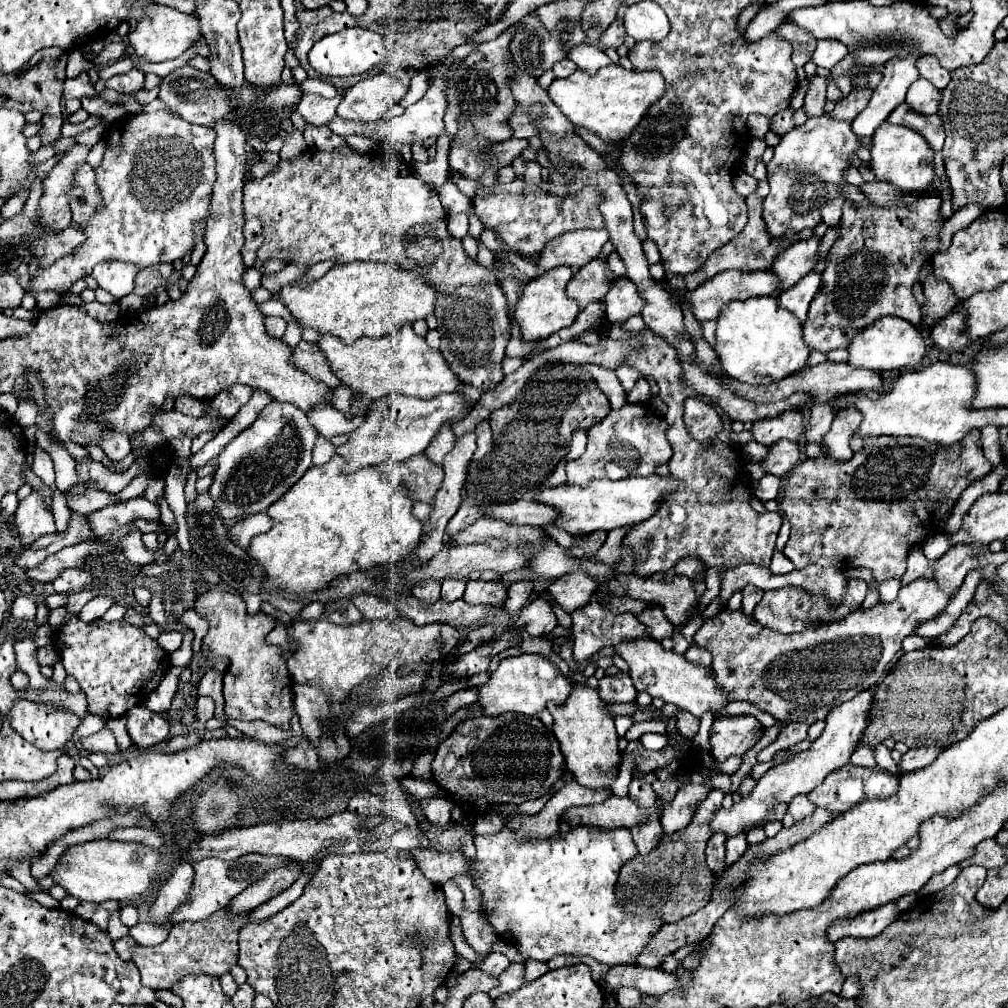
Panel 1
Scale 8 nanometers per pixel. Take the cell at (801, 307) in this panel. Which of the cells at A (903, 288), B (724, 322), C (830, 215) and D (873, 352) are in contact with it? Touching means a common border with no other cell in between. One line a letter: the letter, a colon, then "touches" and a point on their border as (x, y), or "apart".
A: touches (813, 297)
B: touches (788, 310)
C: apart
D: apart

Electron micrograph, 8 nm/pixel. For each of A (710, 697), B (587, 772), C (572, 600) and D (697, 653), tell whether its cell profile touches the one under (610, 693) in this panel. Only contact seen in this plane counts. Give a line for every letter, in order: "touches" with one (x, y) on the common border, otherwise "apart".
A: touches (632, 683)
B: touches (599, 695)
C: apart
D: apart

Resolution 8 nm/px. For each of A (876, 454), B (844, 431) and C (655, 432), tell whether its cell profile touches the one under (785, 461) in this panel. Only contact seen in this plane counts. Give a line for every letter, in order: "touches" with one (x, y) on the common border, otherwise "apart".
A: touches (791, 471)
B: apart
C: apart

